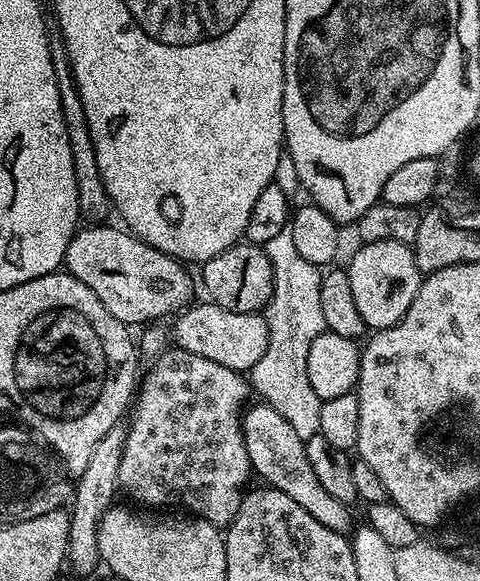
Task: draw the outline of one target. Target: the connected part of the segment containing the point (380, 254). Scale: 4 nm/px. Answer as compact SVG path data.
M392 240L359 246L345 271L353 289L353 302L357 302L357 310L371 330L393 327L409 310L421 283L412 245Z

